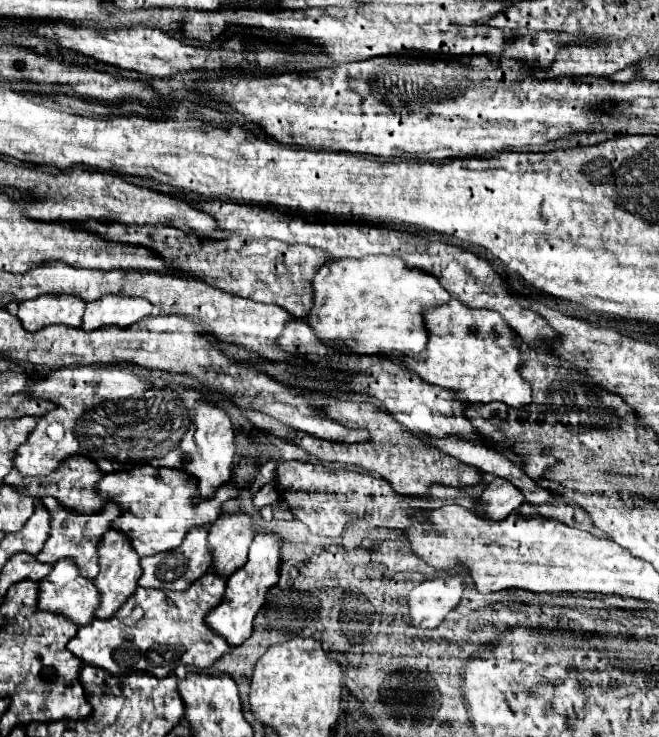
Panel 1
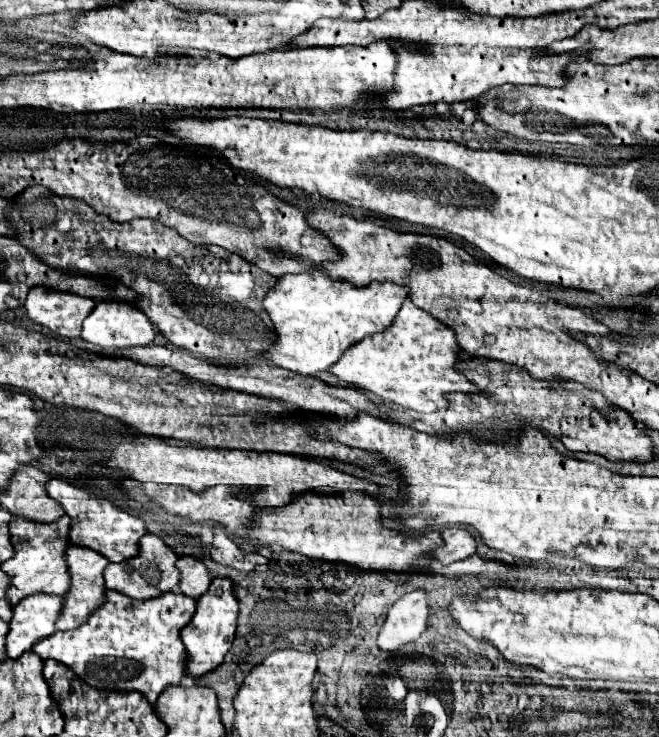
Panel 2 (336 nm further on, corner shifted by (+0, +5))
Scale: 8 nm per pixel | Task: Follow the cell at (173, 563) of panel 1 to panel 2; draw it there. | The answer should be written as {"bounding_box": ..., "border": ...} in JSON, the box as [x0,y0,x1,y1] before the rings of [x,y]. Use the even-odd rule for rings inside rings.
{"bounding_box":[103,534,179,600],"border":[[[145,534],[139,540],[139,554],[133,556],[131,560],[119,562],[119,564],[109,564],[103,572],[105,584],[109,590],[117,590],[129,598],[135,600],[147,600],[161,596],[165,592],[171,592],[179,584],[179,568],[175,568],[177,562],[177,552],[169,548],[157,534]]]}

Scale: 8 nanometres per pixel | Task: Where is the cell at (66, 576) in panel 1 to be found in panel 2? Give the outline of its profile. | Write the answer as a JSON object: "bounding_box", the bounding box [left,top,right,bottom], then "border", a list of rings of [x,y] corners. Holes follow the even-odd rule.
{"bounding_box":[7,594,63,658],"border":[[[31,594],[25,600],[21,600],[13,608],[13,618],[9,622],[9,634],[7,634],[7,654],[9,658],[21,656],[25,650],[31,650],[39,640],[51,636],[57,632],[55,624],[59,620],[59,612],[63,608],[63,596],[47,596],[47,594]]]}

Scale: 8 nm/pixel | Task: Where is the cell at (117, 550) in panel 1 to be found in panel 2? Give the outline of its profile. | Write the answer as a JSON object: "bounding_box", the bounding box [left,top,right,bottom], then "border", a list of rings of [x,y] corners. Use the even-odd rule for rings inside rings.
{"bounding_box":[57,546,109,630],"border":[[[79,546],[67,548],[67,566],[69,566],[69,574],[71,574],[71,588],[65,596],[65,606],[61,610],[57,630],[79,628],[79,624],[85,624],[87,616],[91,616],[91,612],[95,612],[95,608],[99,608],[99,604],[103,604],[103,596],[107,592],[107,588],[103,584],[103,568],[107,568],[107,564],[109,564],[109,560],[105,556],[99,556],[99,552],[91,552],[91,548],[79,548]]]}

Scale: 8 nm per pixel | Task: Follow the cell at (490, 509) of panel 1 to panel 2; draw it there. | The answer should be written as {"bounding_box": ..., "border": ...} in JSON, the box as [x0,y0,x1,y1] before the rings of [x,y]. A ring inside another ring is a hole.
{"bounding_box":[433,528,477,564],"border":[[[459,528],[459,530],[443,530],[441,532],[443,540],[445,540],[445,546],[443,548],[437,548],[433,552],[435,558],[439,558],[443,564],[451,564],[455,560],[463,560],[471,554],[475,554],[477,550],[477,540],[471,532],[467,532],[465,528]]]}

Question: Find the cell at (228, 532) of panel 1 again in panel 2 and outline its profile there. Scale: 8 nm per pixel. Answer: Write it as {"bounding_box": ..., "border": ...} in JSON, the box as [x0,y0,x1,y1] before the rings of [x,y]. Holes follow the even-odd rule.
{"bounding_box":[177,556,211,598],"border":[[[181,556],[177,560],[177,568],[181,570],[181,582],[179,588],[183,594],[191,596],[191,598],[199,598],[207,592],[207,588],[211,586],[211,572],[205,568],[203,560],[195,558],[195,556]]]}

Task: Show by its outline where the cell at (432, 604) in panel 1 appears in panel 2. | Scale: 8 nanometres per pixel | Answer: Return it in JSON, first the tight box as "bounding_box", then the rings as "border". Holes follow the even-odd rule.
{"bounding_box":[377,590,429,652],"border":[[[415,590],[401,596],[389,610],[387,620],[379,632],[377,646],[381,650],[397,652],[405,644],[417,640],[429,622],[429,600],[425,590]]]}

